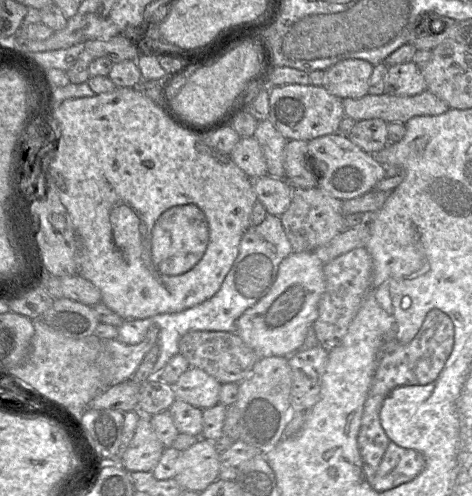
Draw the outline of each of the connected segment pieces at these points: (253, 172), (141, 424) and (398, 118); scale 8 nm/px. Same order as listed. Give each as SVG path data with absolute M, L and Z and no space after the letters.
M254 137L240 138L230 156L249 178L268 175L262 149Z
M141 415L134 436L122 455L122 467L128 472L152 472L164 451L163 444L151 427L149 416Z
M428 90L413 96L384 93L367 94L361 98L344 98L342 105L345 116L357 122L379 118L388 123L406 123L415 116L440 115L450 109L445 101Z

